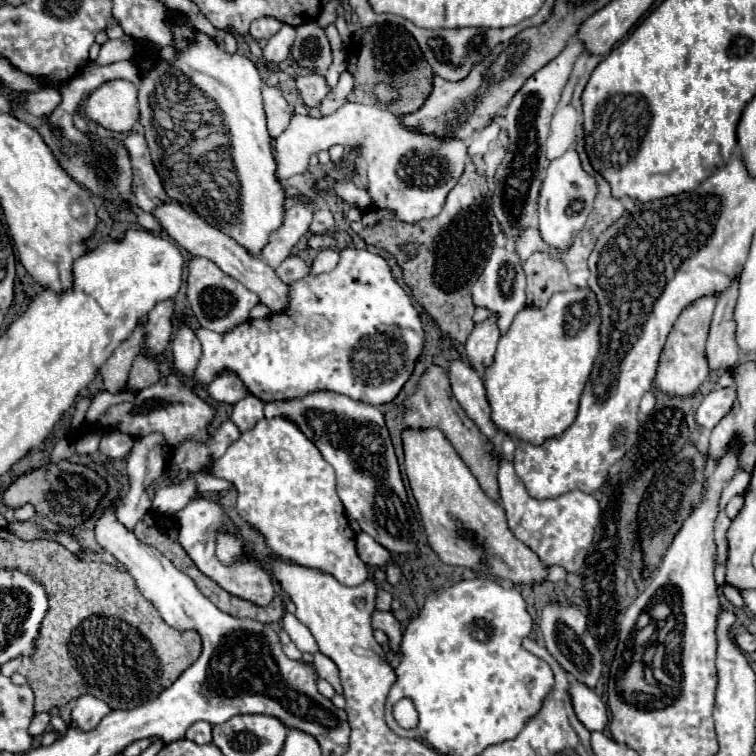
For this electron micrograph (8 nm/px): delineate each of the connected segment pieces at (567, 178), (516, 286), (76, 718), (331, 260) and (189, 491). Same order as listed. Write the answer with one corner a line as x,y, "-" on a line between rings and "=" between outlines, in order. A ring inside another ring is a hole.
572,144
560,158
552,160
546,178
540,190
540,234
542,238
556,250
566,250
570,240
582,230
588,214
592,212
594,198
598,194
598,184
592,174
582,168
580,156
576,152
576,144
=
494,248
480,278
472,286
472,300
476,306
486,306
492,314
496,314
500,332
504,334
510,328
514,316
526,306
524,288
526,288
526,276
524,276
522,262
520,262
520,256
516,254
516,250
=
80,696
72,708
72,726
84,732
94,730
100,720
110,712
108,704
94,696
=
328,248
318,252
316,260
312,262
312,274
322,274
322,272
330,272
334,266
338,264
338,252
=
186,480
182,484
162,486
154,494
152,510
162,516
172,516
174,512
182,510
194,496
196,496
196,488
194,488
192,480

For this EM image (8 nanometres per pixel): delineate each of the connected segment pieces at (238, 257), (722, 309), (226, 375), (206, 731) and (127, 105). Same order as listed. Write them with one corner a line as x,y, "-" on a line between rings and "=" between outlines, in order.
162,204
162,206
158,206
154,210
154,216
160,220
160,224
166,230
166,234
170,238
174,238
178,242
178,246
184,248
190,256
202,256
202,258
212,260
222,272
226,272
228,276
236,278
246,288
256,292
260,296
260,302
266,304
272,312
282,312
286,308
286,304
288,304
288,300
286,300
286,284
278,280
278,276
274,274
274,270
266,262
262,262
256,254
248,252
234,238
230,238
224,232
220,232
218,228
210,226
198,214
182,210
178,204
=
736,276
736,280
718,296
706,344
706,356
712,370
732,370
742,356
736,344
736,322
734,322
738,284
740,280
=
224,370
220,372
208,386
208,392
214,400
218,402
228,402
228,404
236,404
242,396
248,394
246,386
242,384
242,380
230,372
230,370
=
196,722
188,728
186,732
186,738
196,742
196,744
208,744
212,742
212,724
206,724
206,722
=
126,80
104,82
100,88
90,92
90,96
86,98
86,118
90,118
92,122
96,122
112,132
130,132
140,114
136,92
138,92
138,88

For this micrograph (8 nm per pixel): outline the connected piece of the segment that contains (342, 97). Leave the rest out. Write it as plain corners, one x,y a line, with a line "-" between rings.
342,72
338,84
328,92
328,96
320,102
320,114
322,116
328,116
332,112
336,112
342,104
348,102
348,94
352,92
354,88
354,78
350,72

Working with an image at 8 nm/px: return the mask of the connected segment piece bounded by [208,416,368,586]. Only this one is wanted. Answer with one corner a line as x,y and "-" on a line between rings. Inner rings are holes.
286,416
262,418
258,424
244,432
226,454
214,460
208,470
216,478
224,478
238,490
238,514
264,538
274,554
296,564
330,572
344,586
360,586
368,580
368,568
356,554
356,534
350,528
342,500
336,494
334,468
326,464
314,442

